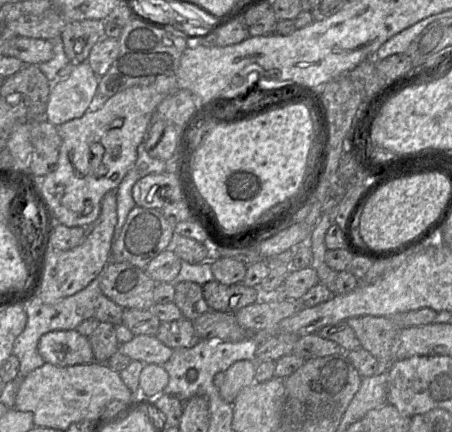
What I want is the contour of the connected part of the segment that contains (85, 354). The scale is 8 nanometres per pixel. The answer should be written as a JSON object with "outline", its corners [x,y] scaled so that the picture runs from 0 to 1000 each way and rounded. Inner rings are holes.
{"outline":[[[168,764],[100,771],[84,792],[84,815],[100,838],[137,850],[210,836],[195,780]]]}

